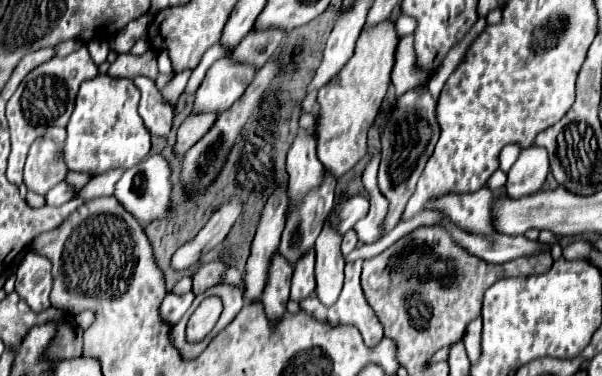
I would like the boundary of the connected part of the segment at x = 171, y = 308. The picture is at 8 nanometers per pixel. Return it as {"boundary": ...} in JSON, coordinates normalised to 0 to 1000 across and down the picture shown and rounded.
{"boundary":[[[277,777],[277,787],[274,787],[271,803],[267,803],[267,819],[264,819],[264,824],[267,824],[267,846],[271,846],[281,867],[291,867],[291,862],[304,846],[304,835],[311,830],[311,819],[317,814],[321,793],[324,793],[321,777],[304,782],[304,787],[294,787],[294,782]]]}

